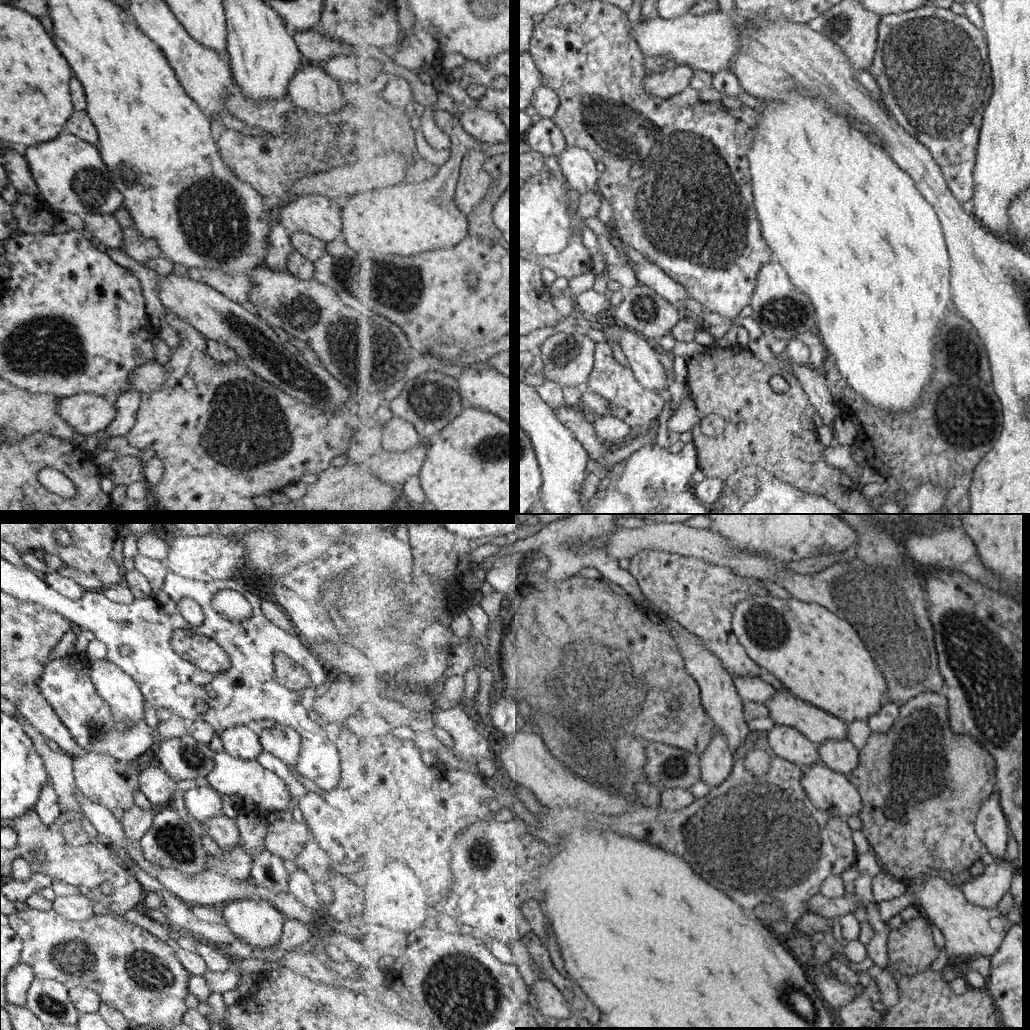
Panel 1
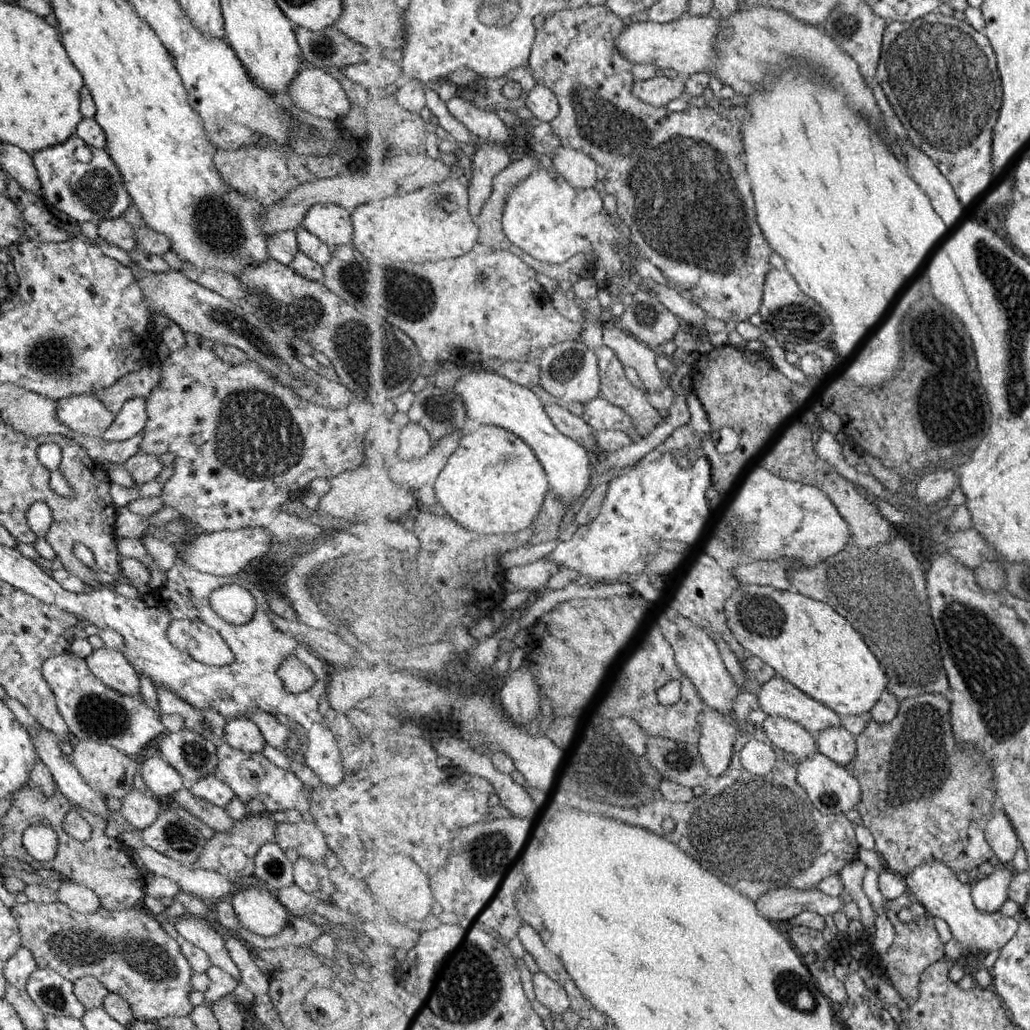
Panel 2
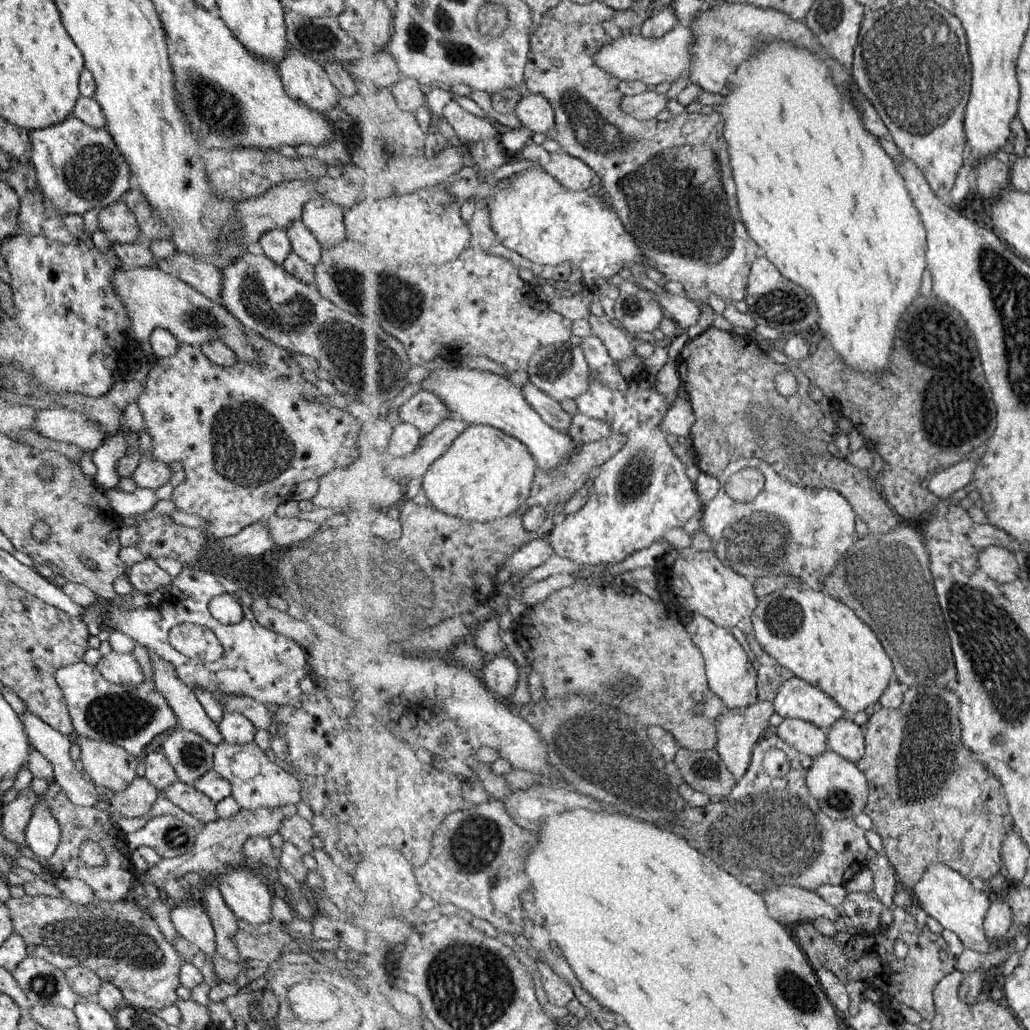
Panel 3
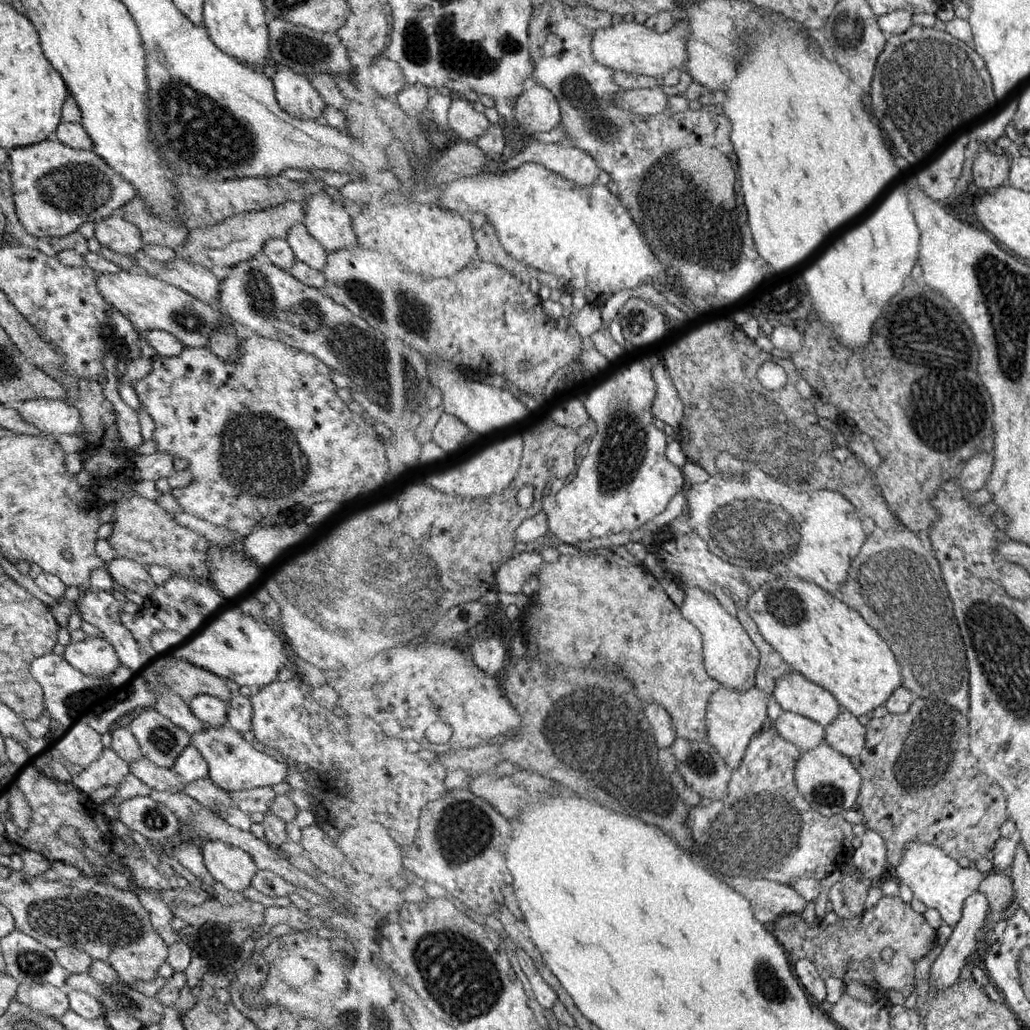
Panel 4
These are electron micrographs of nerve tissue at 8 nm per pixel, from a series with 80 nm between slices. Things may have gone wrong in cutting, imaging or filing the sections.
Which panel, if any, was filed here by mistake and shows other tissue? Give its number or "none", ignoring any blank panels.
none

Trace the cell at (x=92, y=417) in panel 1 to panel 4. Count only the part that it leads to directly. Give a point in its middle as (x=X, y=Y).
(x=56, y=417)

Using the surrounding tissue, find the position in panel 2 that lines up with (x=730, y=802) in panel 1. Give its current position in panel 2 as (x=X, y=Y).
(x=731, y=799)

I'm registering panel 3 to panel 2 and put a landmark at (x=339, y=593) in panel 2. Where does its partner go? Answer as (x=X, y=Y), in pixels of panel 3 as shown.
(x=325, y=586)

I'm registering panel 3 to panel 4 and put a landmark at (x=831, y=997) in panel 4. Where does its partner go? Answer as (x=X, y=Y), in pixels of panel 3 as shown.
(x=851, y=1007)

